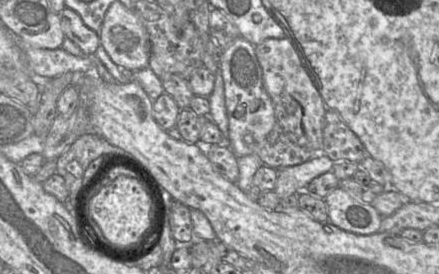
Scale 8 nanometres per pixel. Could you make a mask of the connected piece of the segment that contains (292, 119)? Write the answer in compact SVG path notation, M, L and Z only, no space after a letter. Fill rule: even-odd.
M287 36L265 39L254 50L262 69L264 89L274 108L275 122L293 143L312 150L315 155L323 153L325 103L302 55Z

